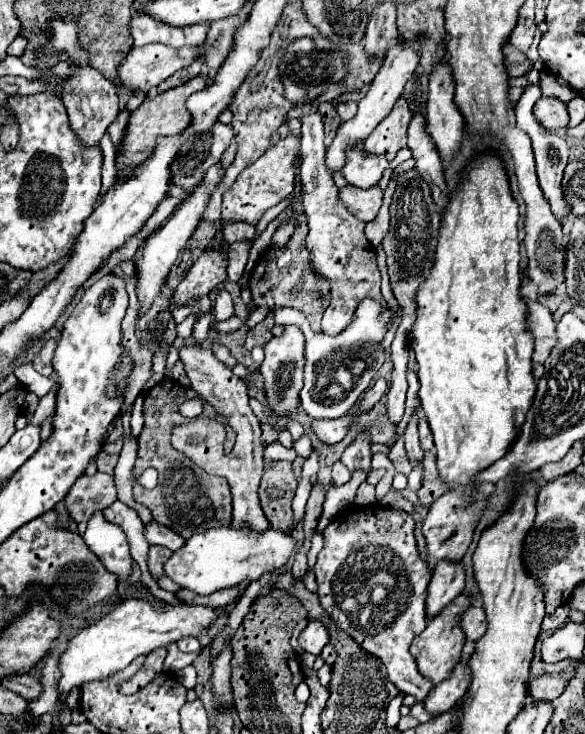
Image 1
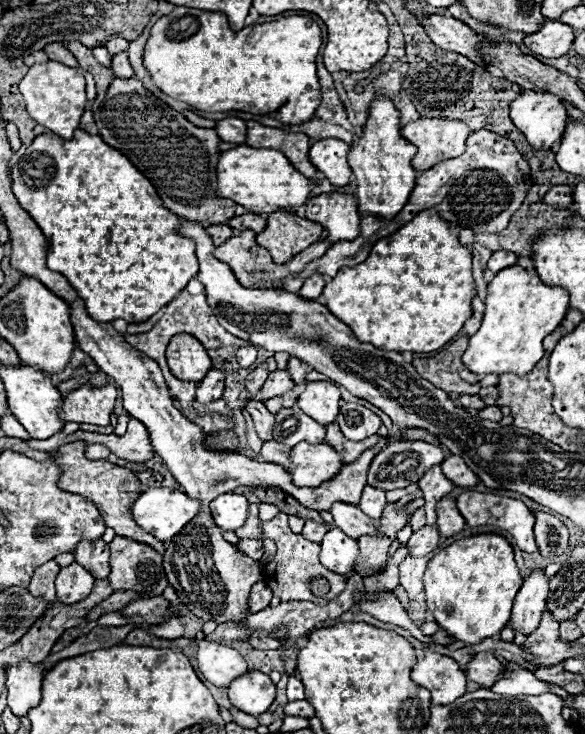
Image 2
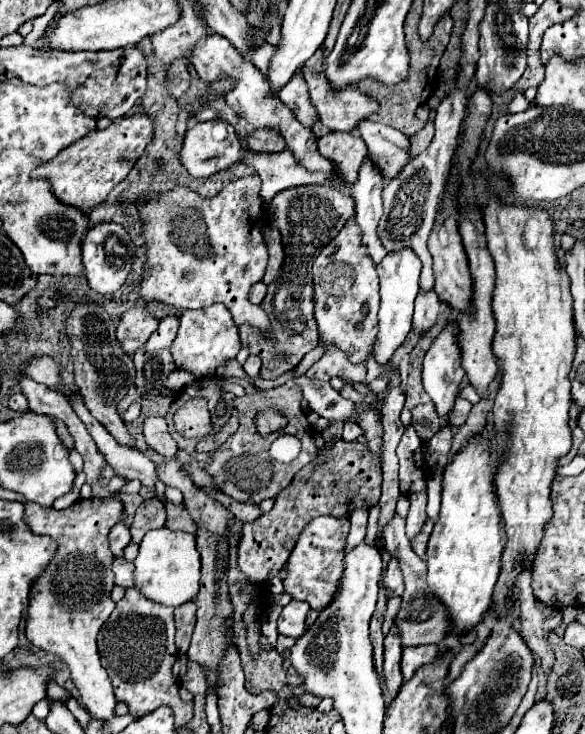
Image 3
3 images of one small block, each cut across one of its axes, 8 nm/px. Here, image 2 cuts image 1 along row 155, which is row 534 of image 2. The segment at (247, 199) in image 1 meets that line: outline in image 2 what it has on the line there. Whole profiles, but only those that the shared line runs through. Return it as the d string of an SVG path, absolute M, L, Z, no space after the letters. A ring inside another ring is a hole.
M280 512L276 518L272 518L270 522L262 522L262 538L272 538L276 542L276 546L280 548L274 556L274 560L264 568L264 580L266 582L276 582L276 584L268 584L274 592L274 596L278 596L282 602L292 602L292 600L306 600L306 602L316 602L320 606L326 606L328 600L320 600L310 592L310 582L316 576L324 576L330 584L332 584L332 592L328 592L328 598L336 598L336 594L340 594L340 590L344 590L346 586L346 578L342 574L330 572L320 564L320 544L316 542L308 542L306 538L302 538L300 534L294 534L288 528L288 514Z

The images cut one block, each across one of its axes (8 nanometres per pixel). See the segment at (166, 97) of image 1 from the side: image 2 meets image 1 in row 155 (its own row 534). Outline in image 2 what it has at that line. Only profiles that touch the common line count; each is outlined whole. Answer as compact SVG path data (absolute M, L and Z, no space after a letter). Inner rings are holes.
M72 442L68 446L62 446L58 450L54 450L54 462L58 462L58 466L62 468L62 476L58 480L58 486L66 492L72 492L72 494L78 494L78 496L84 496L86 500L90 500L92 504L96 504L96 508L100 510L104 522L108 528L114 528L118 536L126 536L126 538L132 538L132 540L138 540L138 542L144 542L148 546L152 546L156 552L164 552L164 546L160 540L156 540L152 534L144 532L140 526L136 526L132 514L130 514L130 508L132 508L132 502L142 494L140 490L140 480L138 476L132 472L132 470L126 470L126 468L120 468L108 460L88 460L84 456L86 452L86 442Z

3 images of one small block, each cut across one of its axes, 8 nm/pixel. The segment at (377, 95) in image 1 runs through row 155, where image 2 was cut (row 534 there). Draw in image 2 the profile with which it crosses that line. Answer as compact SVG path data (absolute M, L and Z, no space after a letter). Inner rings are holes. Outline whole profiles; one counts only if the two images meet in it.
M330 528L324 540L320 542L320 562L338 574L350 574L352 566L358 558L360 548L356 546L356 538L346 536L338 528Z

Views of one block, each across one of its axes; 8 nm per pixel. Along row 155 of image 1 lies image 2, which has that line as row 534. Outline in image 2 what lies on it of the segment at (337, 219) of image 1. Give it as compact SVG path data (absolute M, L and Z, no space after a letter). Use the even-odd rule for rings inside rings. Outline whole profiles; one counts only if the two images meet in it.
M308 520L302 528L302 536L308 538L310 542L320 542L326 532L328 532L326 524L318 524L318 522L312 522L312 520Z

